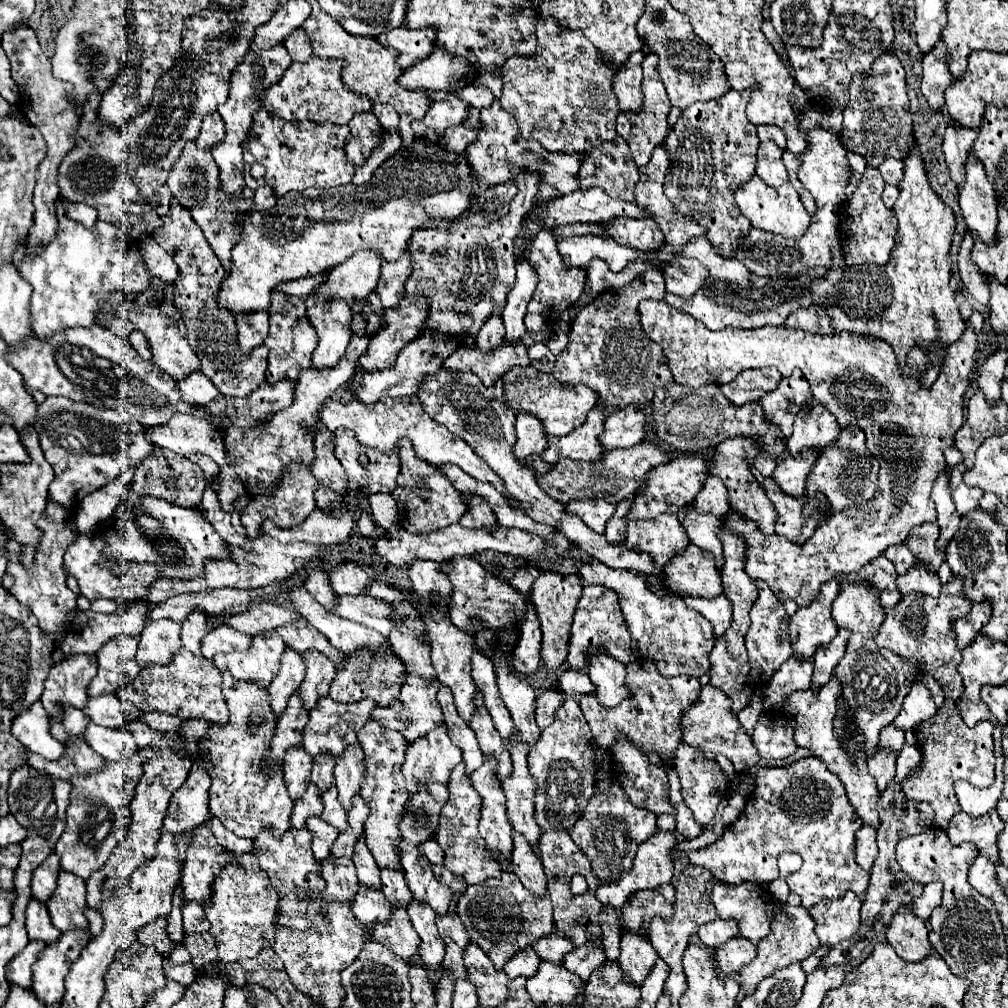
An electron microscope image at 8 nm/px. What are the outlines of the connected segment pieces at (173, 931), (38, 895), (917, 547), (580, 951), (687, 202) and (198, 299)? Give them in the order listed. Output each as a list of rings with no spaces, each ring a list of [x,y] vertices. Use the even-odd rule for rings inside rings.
[[[179,887],[175,889],[172,898],[172,909],[170,914],[166,917],[167,931],[170,934],[170,939],[176,945],[181,945],[185,937],[181,912],[181,906],[183,904],[184,899],[180,890],[181,889]]]
[[[52,854],[48,856],[48,860],[44,860],[44,864],[40,864],[32,876],[32,896],[34,900],[38,900],[40,904],[48,904],[48,900],[52,898],[52,894],[56,892],[56,880],[58,880],[58,856]]]
[[[936,522],[914,526],[910,536],[906,538],[906,546],[914,554],[914,558],[922,562],[930,572],[938,570],[940,564],[946,560],[946,556],[940,556],[940,552],[936,552],[936,540],[938,540]]]
[[[586,942],[584,946],[574,948],[572,952],[568,952],[568,954],[564,956],[562,966],[564,966],[568,972],[580,976],[582,984],[586,984],[586,982],[588,982],[588,976],[590,976],[596,968],[600,968],[600,964],[604,964],[604,960],[606,960],[604,950],[592,946],[592,942]]]
[[[730,90],[720,98],[688,106],[664,140],[664,148],[670,156],[664,182],[666,198],[674,204],[676,214],[694,218],[706,228],[708,242],[722,258],[736,258],[740,236],[746,234],[746,220],[740,224],[734,216],[740,214],[734,202],[734,188],[754,174],[756,150],[760,144],[756,126],[746,118],[750,92],[752,90]]]
[[[174,202],[170,206],[170,212],[162,218],[162,226],[154,230],[154,238],[178,264],[174,300],[176,304],[180,304],[180,310],[184,312],[186,340],[202,360],[202,374],[206,374],[224,396],[240,396],[240,398],[248,396],[266,382],[268,348],[258,346],[250,354],[240,352],[236,344],[238,336],[236,322],[232,320],[232,316],[228,316],[228,312],[216,308],[214,302],[214,296],[220,288],[220,280],[224,280],[226,276],[226,270],[222,268],[220,260],[206,242],[202,228],[194,222],[188,208]]]

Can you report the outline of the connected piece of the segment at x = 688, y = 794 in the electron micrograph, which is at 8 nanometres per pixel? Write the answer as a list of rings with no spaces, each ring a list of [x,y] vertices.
[[[680,744],[676,750],[676,760],[674,760],[674,768],[680,776],[680,784],[682,784],[682,796],[684,796],[684,804],[694,812],[696,824],[706,826],[712,822],[716,808],[720,804],[720,800],[730,792],[728,780],[724,778],[720,766],[716,764],[714,758],[708,758],[704,752],[700,752],[698,748],[692,748],[688,744]]]

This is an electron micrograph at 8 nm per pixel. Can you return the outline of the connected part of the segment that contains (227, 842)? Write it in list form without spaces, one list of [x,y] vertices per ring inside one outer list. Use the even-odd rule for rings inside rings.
[[[218,818],[208,820],[204,826],[210,828],[210,832],[216,837],[218,844],[224,846],[226,850],[230,850],[230,852],[234,852],[234,854],[252,852],[252,842],[250,842],[250,840],[244,840],[244,838],[238,838],[238,836],[234,836],[230,830],[222,828],[222,824],[220,824]],[[216,826],[220,826],[220,828],[216,828]]]

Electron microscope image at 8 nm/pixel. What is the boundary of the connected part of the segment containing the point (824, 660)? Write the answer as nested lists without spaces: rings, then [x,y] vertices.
[[[838,630],[836,638],[830,644],[824,644],[824,646],[816,648],[816,654],[814,654],[814,674],[812,674],[812,686],[810,686],[812,692],[818,692],[824,684],[830,682],[832,668],[844,656],[846,642],[848,642],[848,632]]]

